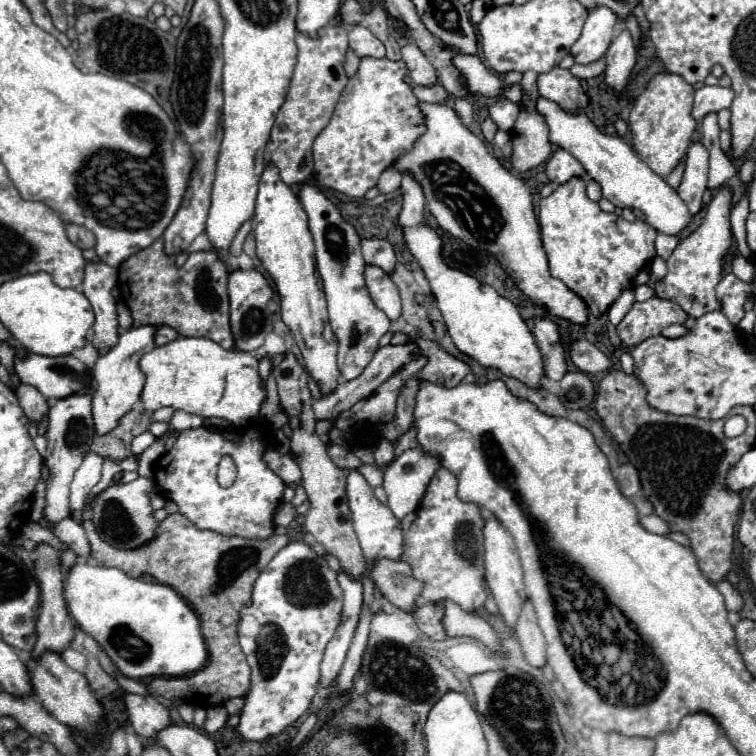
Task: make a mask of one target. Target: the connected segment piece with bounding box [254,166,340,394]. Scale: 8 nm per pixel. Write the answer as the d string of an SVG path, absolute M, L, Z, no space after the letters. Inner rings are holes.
M266 166L260 178L254 220L256 254L276 284L282 322L294 334L310 376L320 382L320 388L326 394L334 390L340 378L340 370L336 366L336 338L332 336L328 324L322 280L314 258L314 240L308 230L308 216L290 186L280 180L276 166Z

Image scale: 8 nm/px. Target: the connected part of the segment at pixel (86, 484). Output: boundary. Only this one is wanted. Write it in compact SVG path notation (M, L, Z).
M90 452L84 458L82 466L76 470L74 480L72 480L72 488L70 488L70 510L72 512L86 508L92 488L100 482L100 474L102 474L102 456Z

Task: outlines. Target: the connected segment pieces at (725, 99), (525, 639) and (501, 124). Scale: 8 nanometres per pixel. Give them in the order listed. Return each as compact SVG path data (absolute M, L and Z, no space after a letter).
M704 86L696 90L694 96L694 110L692 116L696 120L702 120L710 112L720 112L722 108L730 108L734 100L734 90L724 86Z
M530 600L524 602L520 618L514 626L514 632L516 632L516 638L518 638L524 654L526 654L528 664L544 666L546 664L546 642L544 642L544 634L538 628L536 612L534 612L534 606Z
M502 98L502 100L496 100L496 102L490 106L488 114L490 114L492 122L494 122L500 130L510 132L510 130L514 128L514 122L516 122L518 114L520 114L520 106L514 104L514 102L510 102L510 100L506 100L506 98Z

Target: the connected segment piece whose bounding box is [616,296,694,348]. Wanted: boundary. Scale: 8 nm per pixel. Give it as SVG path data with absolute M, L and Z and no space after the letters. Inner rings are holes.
M654 296L646 302L634 302L622 322L616 326L616 332L624 346L632 348L650 336L658 336L670 324L682 324L690 328L694 318L688 316L678 304Z

